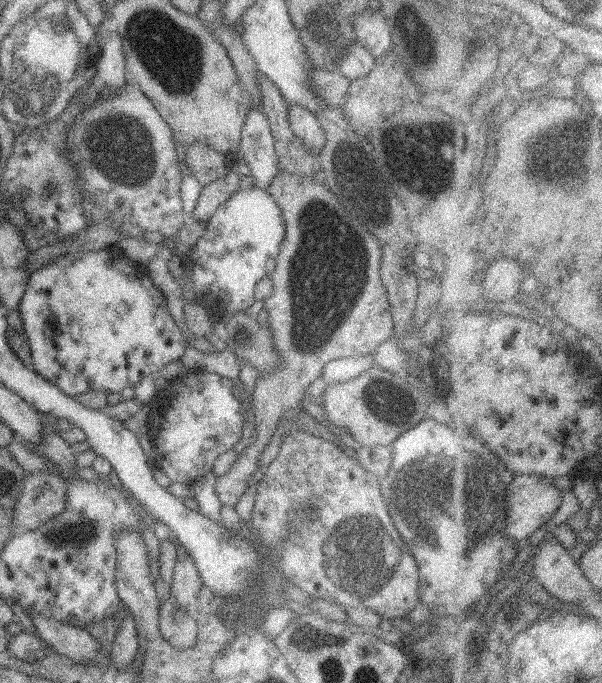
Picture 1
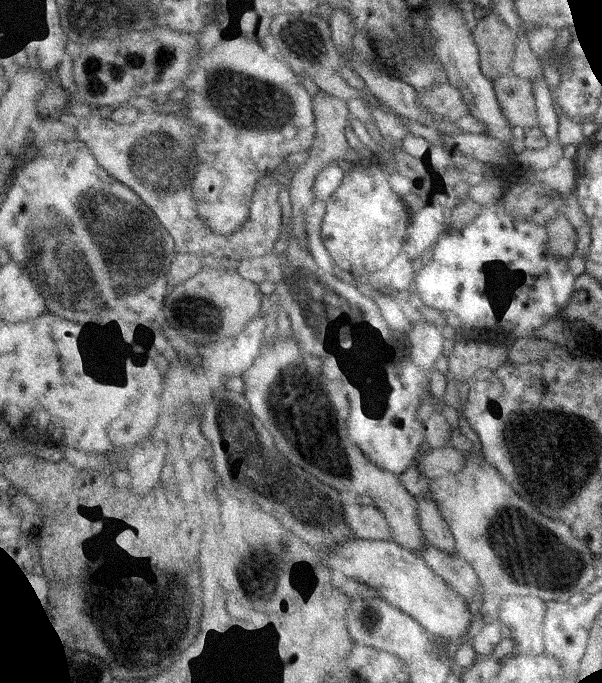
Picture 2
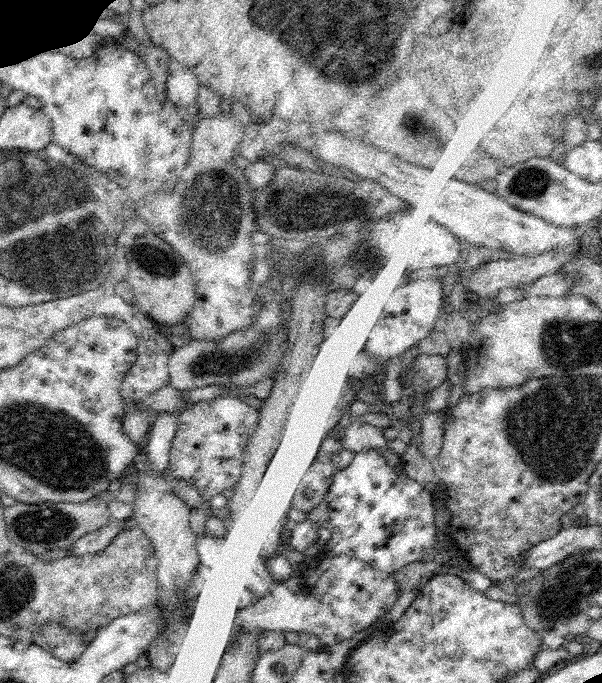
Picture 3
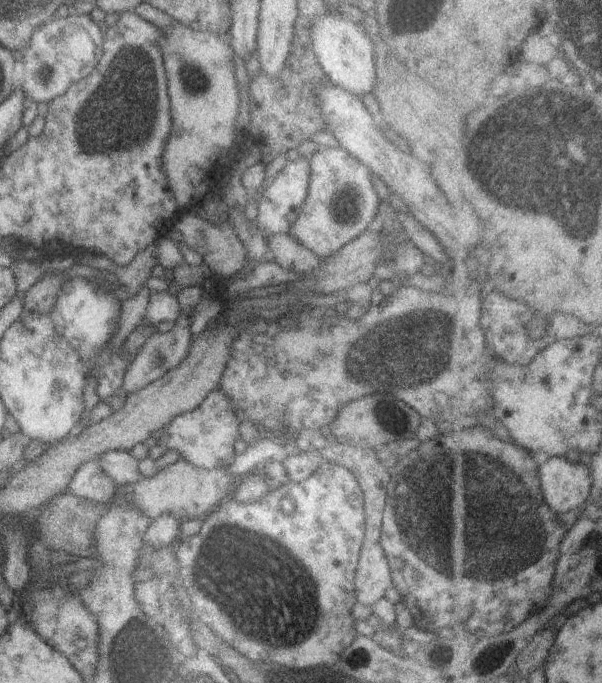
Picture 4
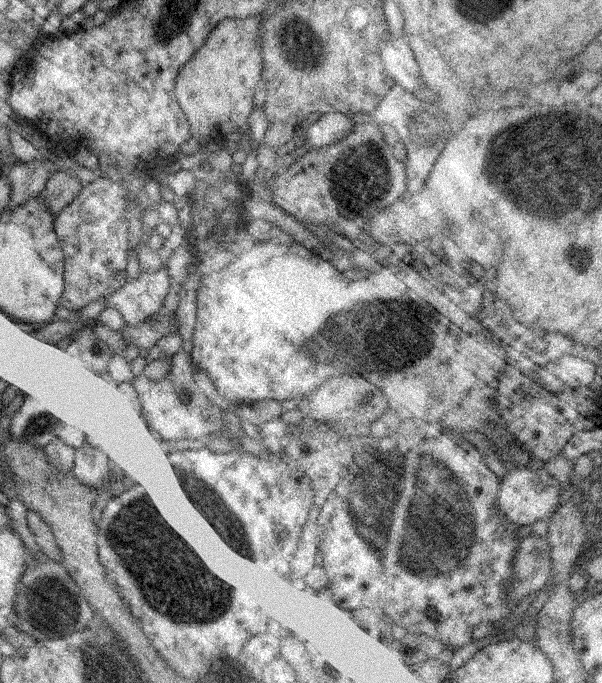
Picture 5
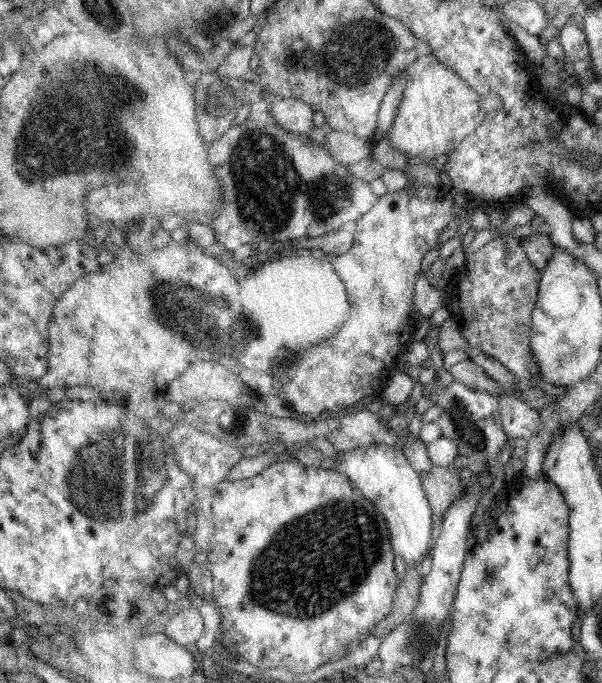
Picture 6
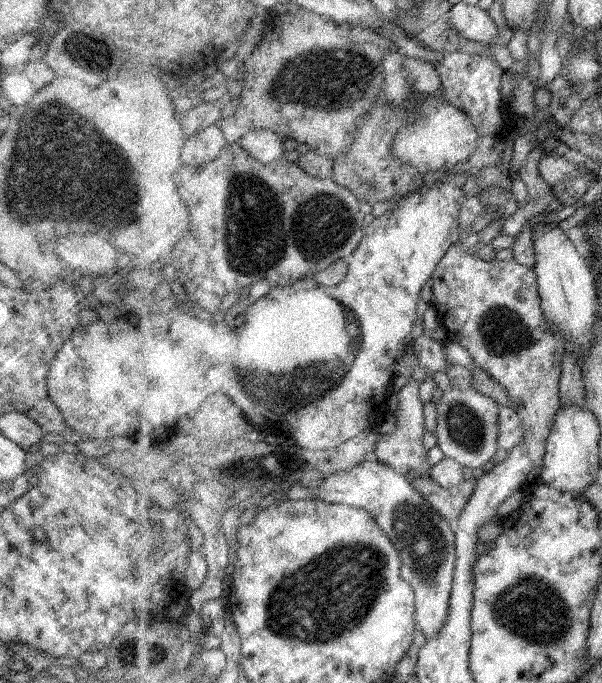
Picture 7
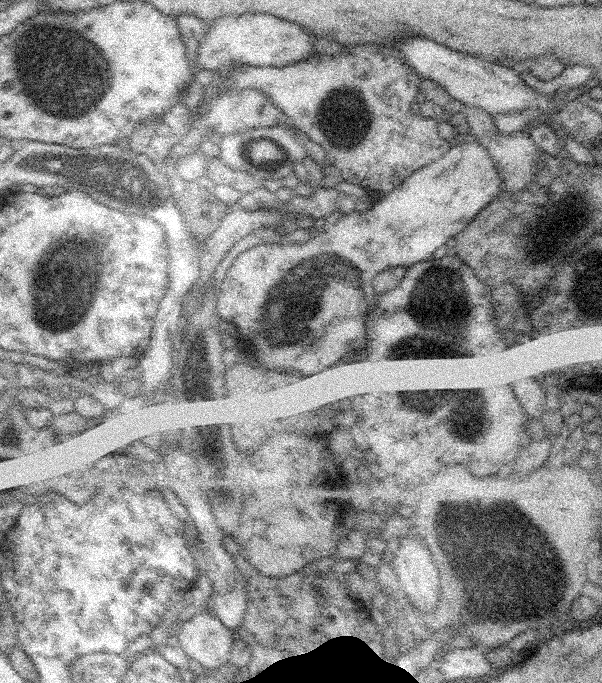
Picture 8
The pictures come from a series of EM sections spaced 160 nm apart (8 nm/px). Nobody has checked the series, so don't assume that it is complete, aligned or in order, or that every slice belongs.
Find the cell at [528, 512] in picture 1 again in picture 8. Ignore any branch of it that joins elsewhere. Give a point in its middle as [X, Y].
[203, 638]

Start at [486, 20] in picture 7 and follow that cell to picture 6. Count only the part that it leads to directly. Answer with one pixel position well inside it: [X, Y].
[527, 14]

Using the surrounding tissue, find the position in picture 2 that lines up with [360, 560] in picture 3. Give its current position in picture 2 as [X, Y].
[514, 235]

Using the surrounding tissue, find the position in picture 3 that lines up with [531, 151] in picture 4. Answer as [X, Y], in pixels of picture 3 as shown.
[356, 36]

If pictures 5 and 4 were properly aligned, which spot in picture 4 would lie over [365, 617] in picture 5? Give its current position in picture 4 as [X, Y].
[445, 634]

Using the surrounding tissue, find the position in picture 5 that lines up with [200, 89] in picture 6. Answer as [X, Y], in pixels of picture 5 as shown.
[444, 122]

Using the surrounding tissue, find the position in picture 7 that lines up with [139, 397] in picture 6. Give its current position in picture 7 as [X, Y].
[147, 440]

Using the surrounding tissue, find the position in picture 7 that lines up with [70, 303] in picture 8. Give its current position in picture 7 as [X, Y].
[289, 592]

